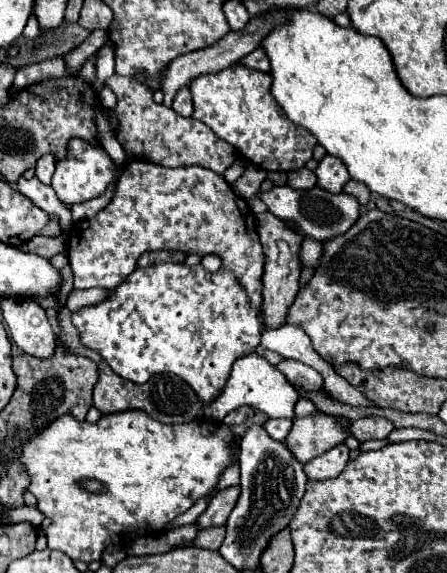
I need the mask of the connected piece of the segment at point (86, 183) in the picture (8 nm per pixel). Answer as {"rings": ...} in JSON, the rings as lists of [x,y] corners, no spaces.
{"rings":[[[71,139],[65,159],[57,161],[51,187],[55,189],[61,203],[73,205],[73,203],[83,203],[103,195],[121,173],[123,173],[123,167],[115,163],[99,143],[85,143],[83,139]]]}

